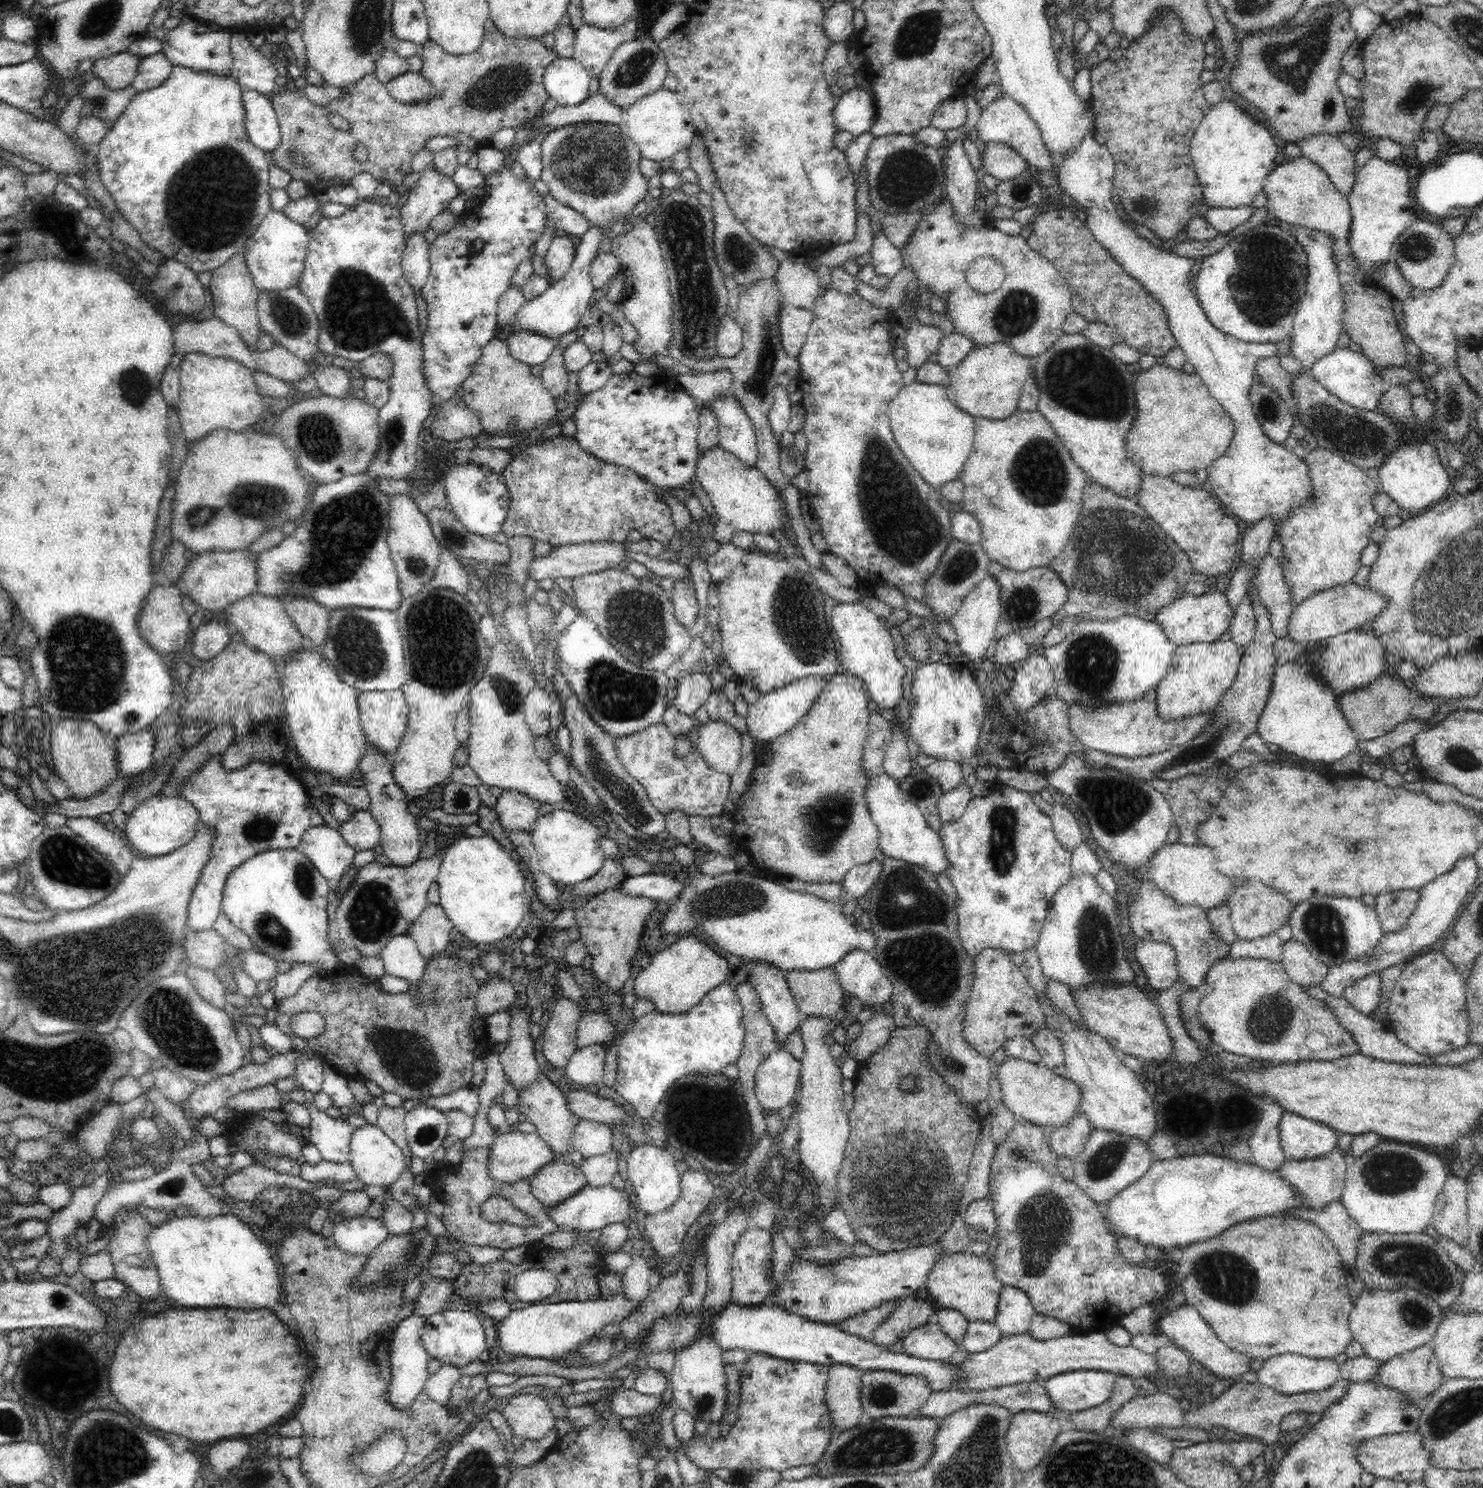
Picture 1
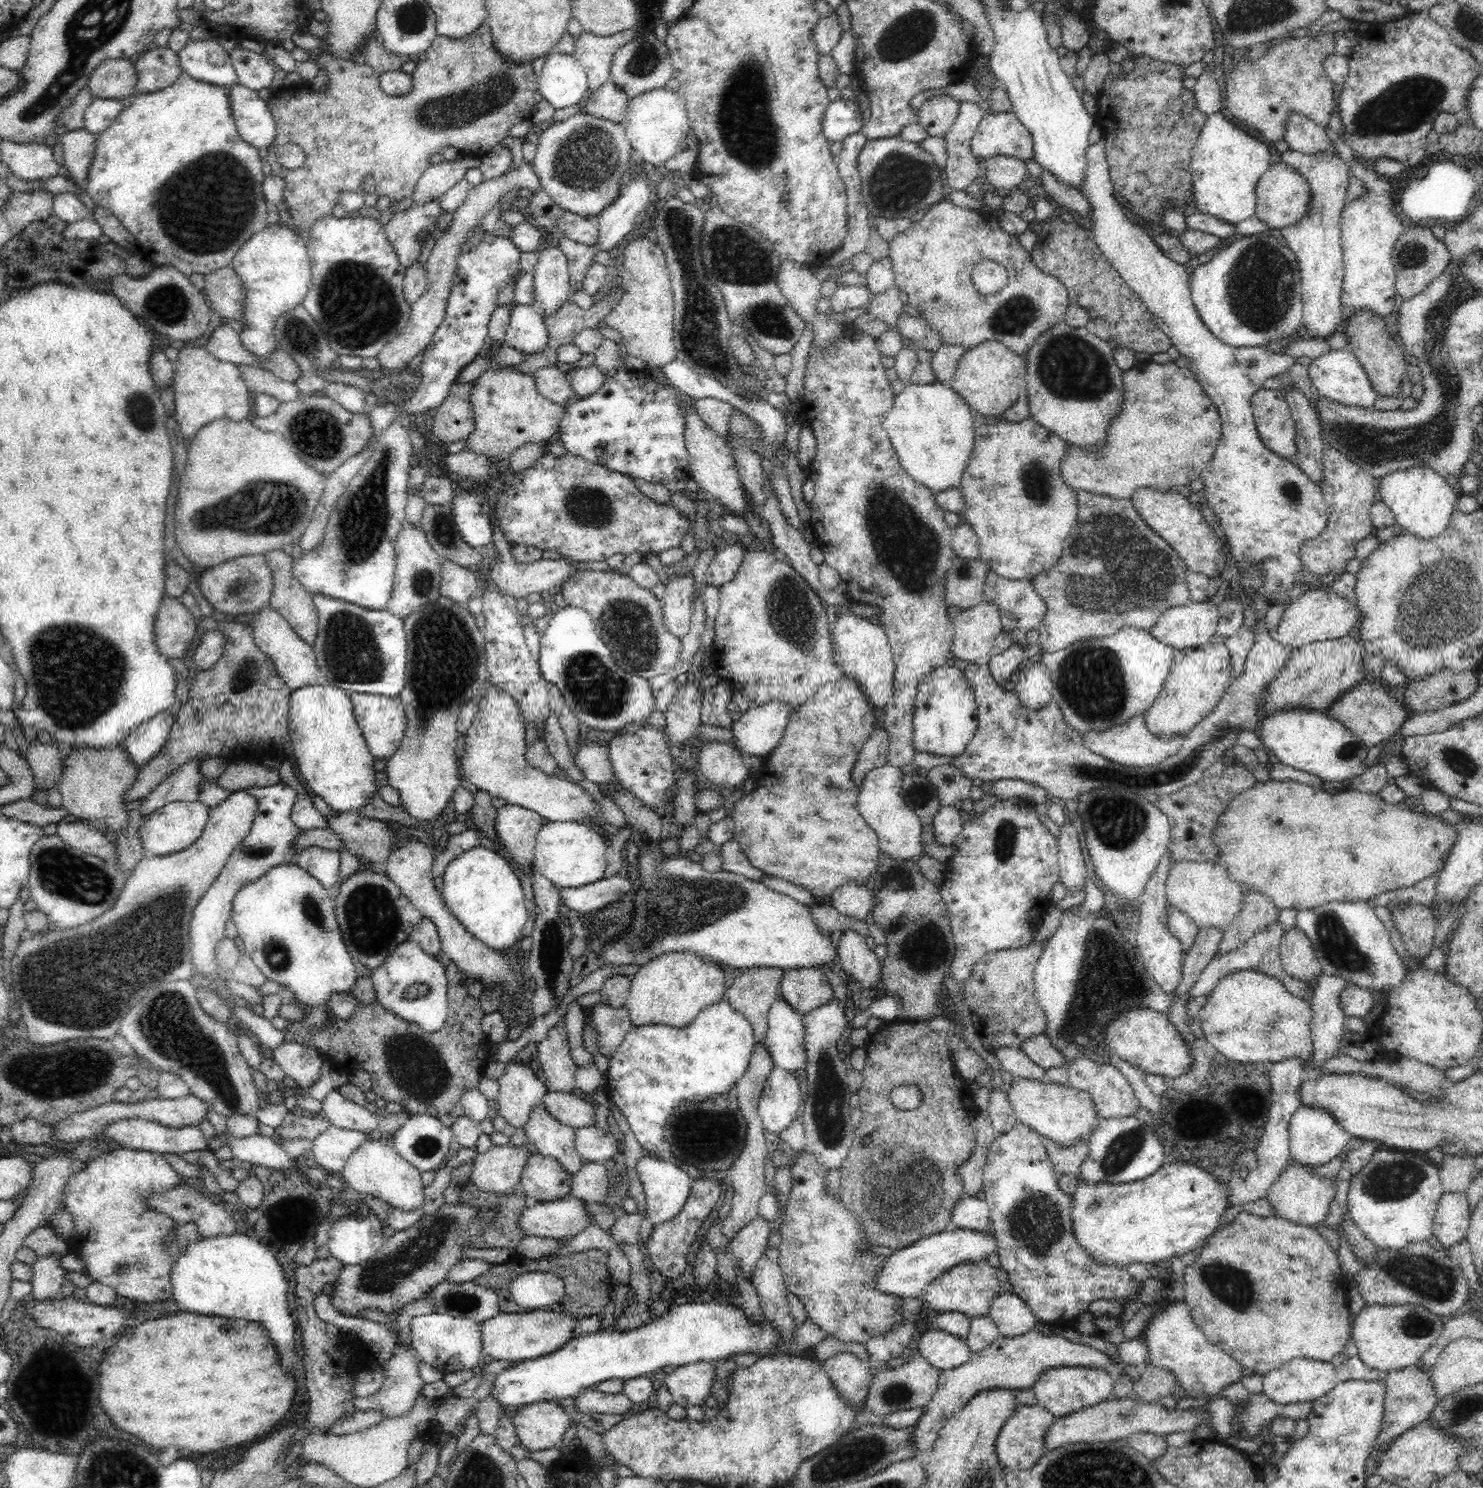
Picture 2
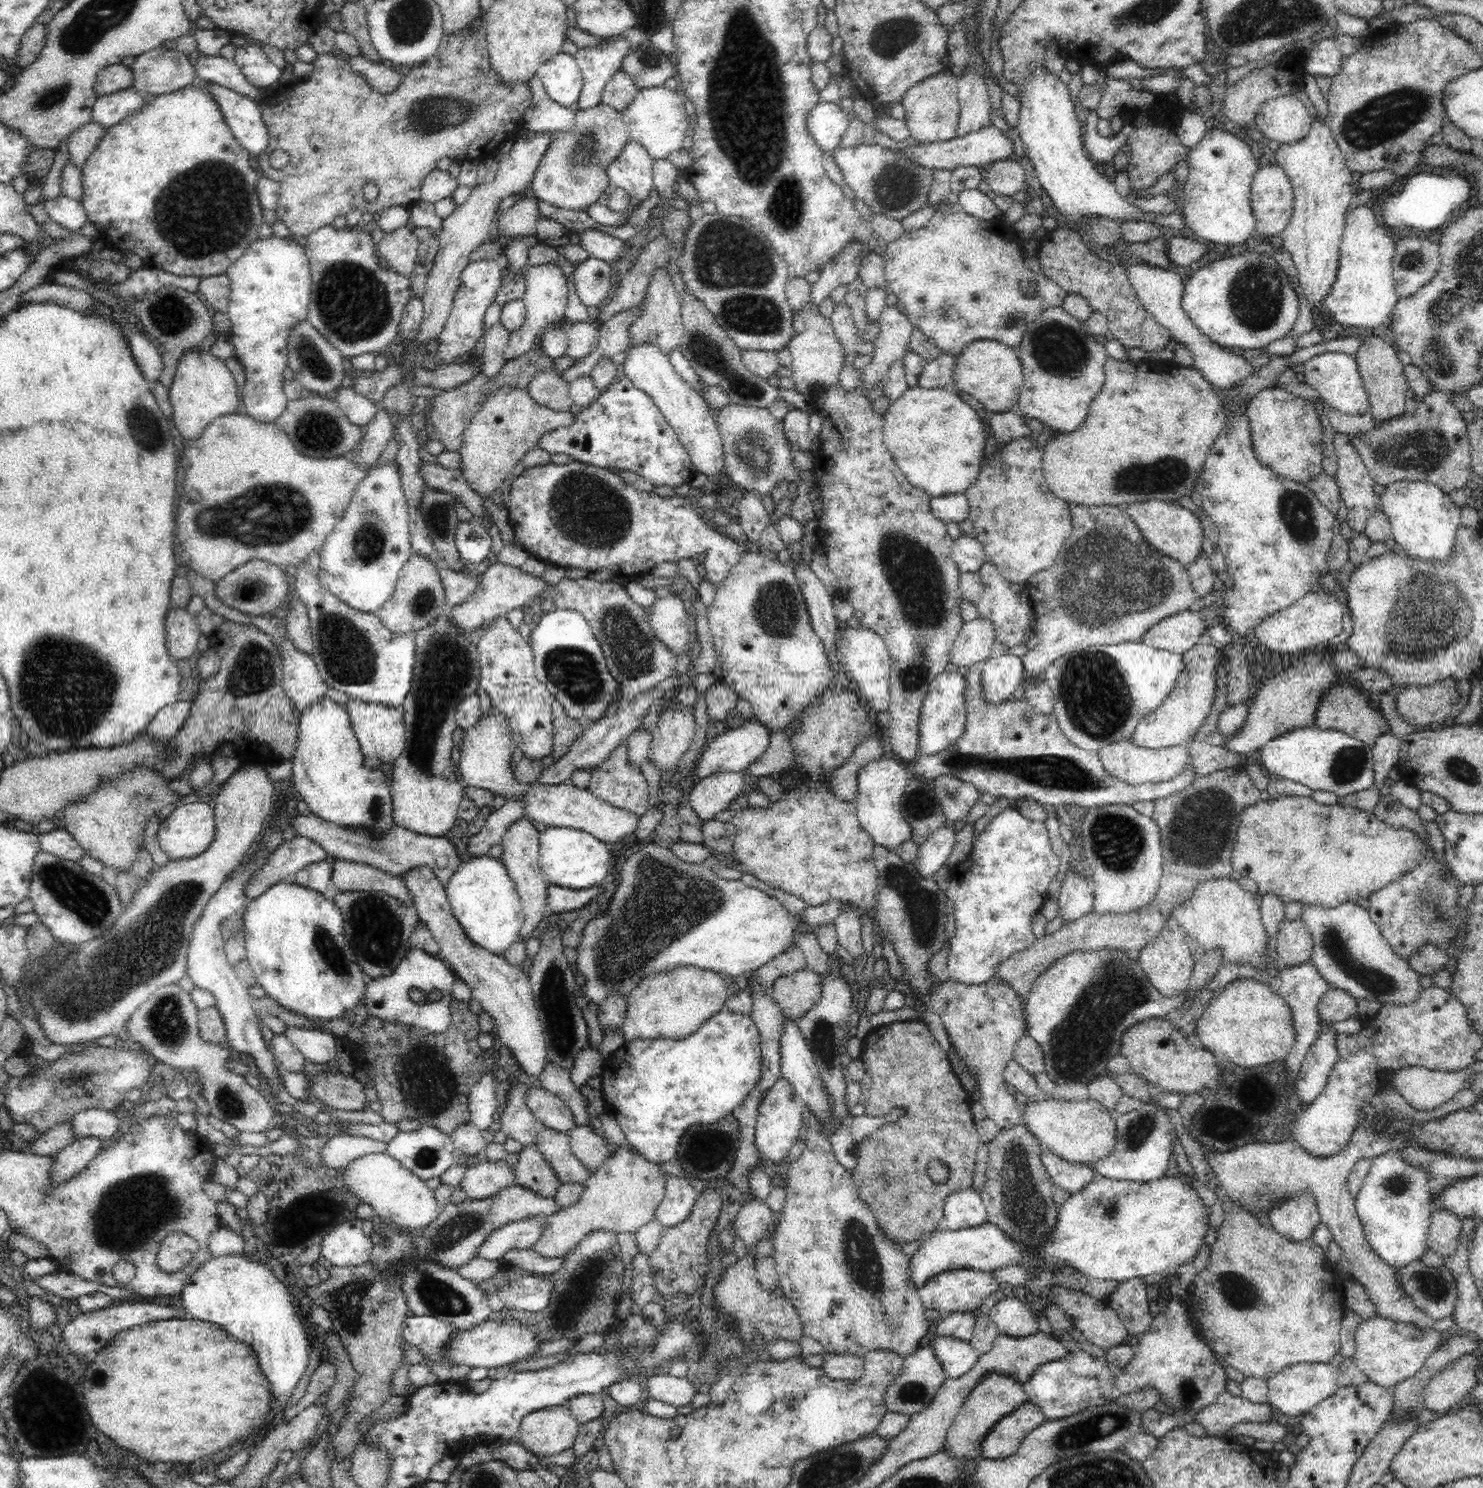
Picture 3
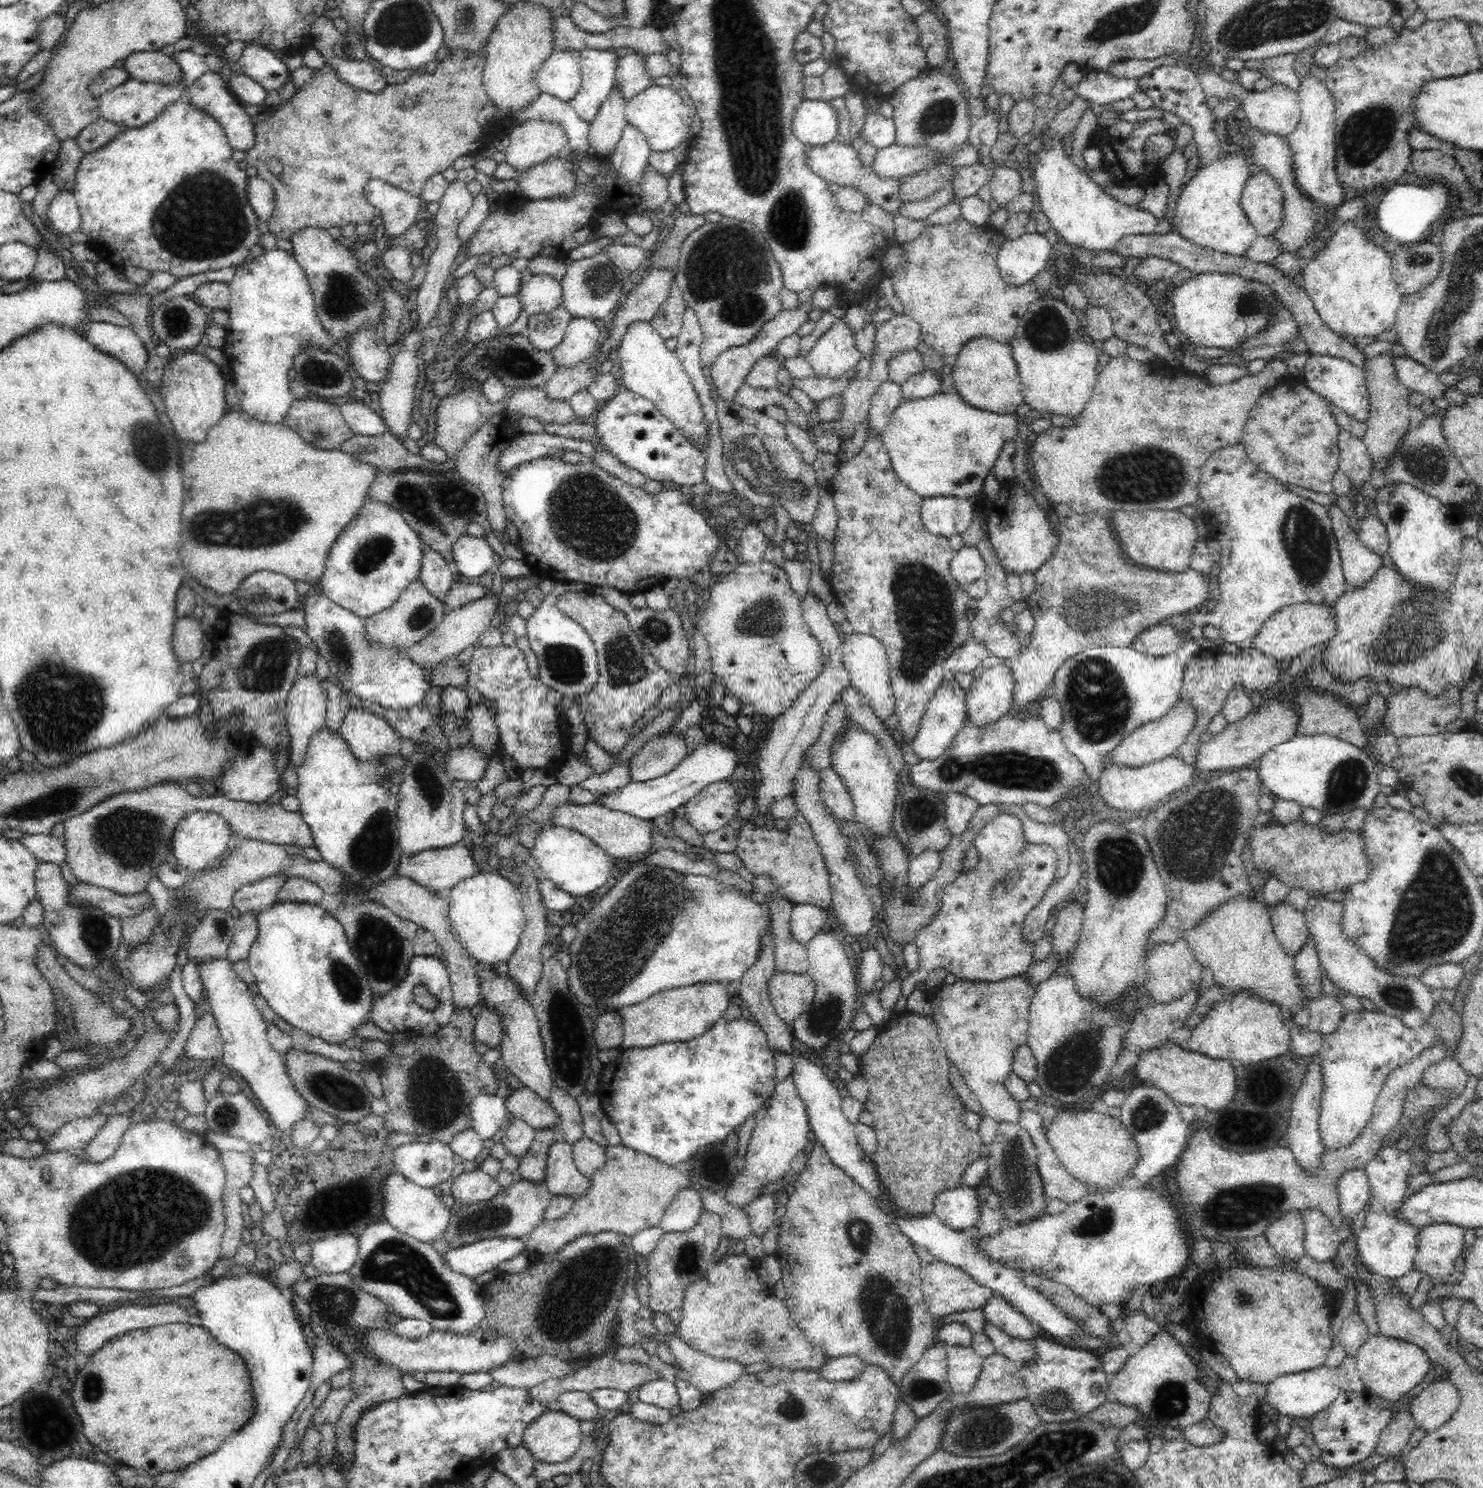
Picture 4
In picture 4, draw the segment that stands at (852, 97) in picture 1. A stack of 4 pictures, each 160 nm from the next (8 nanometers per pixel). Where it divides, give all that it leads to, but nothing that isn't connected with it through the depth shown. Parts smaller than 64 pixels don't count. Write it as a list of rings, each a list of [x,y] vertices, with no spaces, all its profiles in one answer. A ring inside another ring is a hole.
[[[803,99],[794,110],[791,126],[794,137],[804,145],[823,146],[835,141],[837,112],[829,101]]]

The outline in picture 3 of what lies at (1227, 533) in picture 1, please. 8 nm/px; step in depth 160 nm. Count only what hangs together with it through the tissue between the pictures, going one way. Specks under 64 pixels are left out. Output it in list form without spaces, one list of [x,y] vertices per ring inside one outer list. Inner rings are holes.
[[[1151,500],[1143,503],[1132,503],[1123,507],[1130,521],[1138,527],[1144,541],[1156,549],[1158,553],[1178,561],[1187,569],[1196,556],[1200,554],[1203,544],[1203,526],[1200,520],[1200,513],[1183,508],[1178,502],[1170,503],[1158,500]]]

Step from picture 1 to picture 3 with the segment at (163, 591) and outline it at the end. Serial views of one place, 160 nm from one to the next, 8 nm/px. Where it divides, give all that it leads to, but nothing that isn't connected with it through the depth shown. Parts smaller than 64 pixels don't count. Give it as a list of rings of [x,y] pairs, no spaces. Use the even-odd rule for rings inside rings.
[[[172,608],[166,618],[166,647],[168,655],[175,661],[190,659],[197,652],[202,632],[192,614],[186,609]]]

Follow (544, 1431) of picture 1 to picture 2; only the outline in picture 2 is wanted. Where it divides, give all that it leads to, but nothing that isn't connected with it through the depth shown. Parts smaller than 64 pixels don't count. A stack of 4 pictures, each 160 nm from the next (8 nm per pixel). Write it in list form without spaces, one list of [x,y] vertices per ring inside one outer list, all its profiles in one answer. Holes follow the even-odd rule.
[[[552,1401],[526,1405],[513,1416],[512,1423],[521,1443],[531,1451],[541,1451],[554,1447],[561,1450],[562,1438],[564,1438],[568,1428],[573,1425],[565,1409],[560,1407],[559,1403]]]

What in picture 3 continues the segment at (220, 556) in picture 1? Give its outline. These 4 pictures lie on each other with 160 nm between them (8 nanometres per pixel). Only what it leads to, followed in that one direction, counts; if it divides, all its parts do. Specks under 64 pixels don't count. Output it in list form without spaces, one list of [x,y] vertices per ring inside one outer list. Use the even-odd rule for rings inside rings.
[[[254,559],[214,583],[214,589],[216,596],[227,607],[235,608],[251,617],[268,616],[288,602],[288,590],[291,588],[288,577],[284,568],[268,561]]]

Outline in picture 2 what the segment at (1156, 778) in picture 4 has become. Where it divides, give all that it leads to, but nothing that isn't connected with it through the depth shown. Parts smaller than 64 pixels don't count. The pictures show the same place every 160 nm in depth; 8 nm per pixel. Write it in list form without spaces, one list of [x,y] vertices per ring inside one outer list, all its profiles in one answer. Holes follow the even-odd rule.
[[[1142,715],[1135,716],[1123,725],[1112,727],[1107,731],[1086,733],[1083,736],[1084,746],[1090,751],[1116,763],[1116,765],[1134,768],[1159,765],[1162,761],[1176,756],[1185,739],[1186,735],[1152,735],[1144,725]]]

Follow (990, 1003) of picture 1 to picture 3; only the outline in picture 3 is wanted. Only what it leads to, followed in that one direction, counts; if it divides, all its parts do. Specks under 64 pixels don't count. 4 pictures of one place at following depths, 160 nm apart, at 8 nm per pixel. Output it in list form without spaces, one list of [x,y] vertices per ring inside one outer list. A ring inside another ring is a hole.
[[[1232,766],[1215,770],[1206,776],[1195,777],[1184,790],[1153,801],[1151,819],[1160,829],[1163,870],[1160,890],[1155,899],[1135,913],[1104,915],[1092,912],[1077,921],[1061,925],[1060,930],[1054,934],[1044,935],[1030,948],[1007,958],[994,977],[1007,982],[1025,1003],[1032,983],[1063,956],[1100,949],[1139,953],[1164,929],[1163,926],[1172,917],[1175,906],[1190,900],[1202,882],[1239,879],[1240,874],[1232,866],[1232,851],[1237,841],[1240,815],[1244,809],[1260,801],[1260,794],[1246,769]]]

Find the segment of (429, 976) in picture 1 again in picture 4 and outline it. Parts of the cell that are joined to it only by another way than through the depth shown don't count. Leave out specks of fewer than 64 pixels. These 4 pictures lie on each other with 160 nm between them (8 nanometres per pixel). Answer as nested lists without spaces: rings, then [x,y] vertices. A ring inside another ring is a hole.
[[[455,1007],[450,1022],[434,1035],[402,1034],[410,1037],[411,1041],[391,1045],[389,1056],[370,1064],[380,1075],[384,1098],[388,1102],[388,1113],[383,1116],[386,1130],[418,1137],[427,1135],[450,1146],[456,1134],[474,1128],[470,1111],[472,1100],[480,1094],[498,1097],[502,1088],[494,1075],[494,1067],[488,1065],[483,1055],[474,1049],[476,1019],[469,1008]]]

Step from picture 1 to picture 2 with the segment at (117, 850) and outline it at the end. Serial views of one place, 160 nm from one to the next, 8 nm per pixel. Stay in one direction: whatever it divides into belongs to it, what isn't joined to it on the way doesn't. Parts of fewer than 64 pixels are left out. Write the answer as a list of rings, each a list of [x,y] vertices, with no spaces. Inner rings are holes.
[[[60,821],[56,825],[56,835],[68,847],[80,852],[101,858],[109,864],[115,864],[116,845],[110,842],[100,831],[86,827],[80,823]]]

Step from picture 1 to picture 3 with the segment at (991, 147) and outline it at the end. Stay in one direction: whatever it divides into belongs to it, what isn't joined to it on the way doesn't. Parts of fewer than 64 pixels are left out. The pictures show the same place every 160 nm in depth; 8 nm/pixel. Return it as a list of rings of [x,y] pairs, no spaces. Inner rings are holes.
[[[1013,160],[995,161],[987,168],[984,179],[990,185],[990,190],[1000,196],[1012,197],[1027,189],[1024,170]]]

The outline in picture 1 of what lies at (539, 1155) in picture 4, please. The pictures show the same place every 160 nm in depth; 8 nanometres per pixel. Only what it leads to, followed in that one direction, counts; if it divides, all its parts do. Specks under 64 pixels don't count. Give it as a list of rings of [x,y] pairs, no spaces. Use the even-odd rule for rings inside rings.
[[[557,1160],[543,1165],[532,1174],[528,1186],[542,1205],[550,1207],[582,1190],[586,1186],[586,1177],[578,1166]]]

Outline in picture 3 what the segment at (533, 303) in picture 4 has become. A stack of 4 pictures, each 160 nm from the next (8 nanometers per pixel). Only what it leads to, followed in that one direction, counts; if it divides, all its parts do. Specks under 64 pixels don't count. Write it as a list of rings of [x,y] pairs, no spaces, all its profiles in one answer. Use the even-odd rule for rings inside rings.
[[[542,264],[541,266],[528,267],[524,272],[524,294],[521,301],[526,307],[526,318],[518,330],[509,335],[509,341],[504,353],[507,361],[516,359],[526,354],[535,343],[540,332],[550,324],[564,318],[564,308],[568,300],[568,286],[563,270],[553,264]]]

